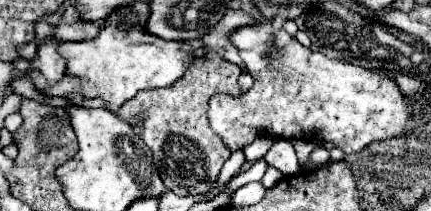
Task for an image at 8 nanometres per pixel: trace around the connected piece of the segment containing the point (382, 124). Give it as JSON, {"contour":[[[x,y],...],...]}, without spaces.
{"contour":[[[256,23],[250,27],[238,27],[230,33],[230,43],[240,51],[244,65],[248,67],[254,85],[248,93],[240,97],[214,95],[210,99],[208,119],[212,129],[224,139],[224,143],[236,151],[252,143],[258,135],[268,135],[276,139],[304,139],[310,141],[330,141],[344,153],[358,153],[372,141],[382,141],[388,137],[398,137],[406,133],[408,123],[408,101],[400,93],[398,85],[384,73],[350,65],[338,59],[328,59],[322,53],[302,47],[296,37],[288,35],[284,29],[274,29],[270,23]]]}

